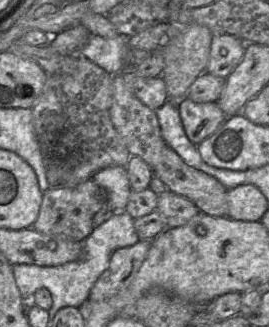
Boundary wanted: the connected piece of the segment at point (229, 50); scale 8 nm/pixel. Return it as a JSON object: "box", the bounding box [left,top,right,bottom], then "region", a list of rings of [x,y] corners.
{"box":[205,34,246,78],"region":[[[214,34],[205,72],[227,78],[242,60],[246,43],[229,34]]]}

